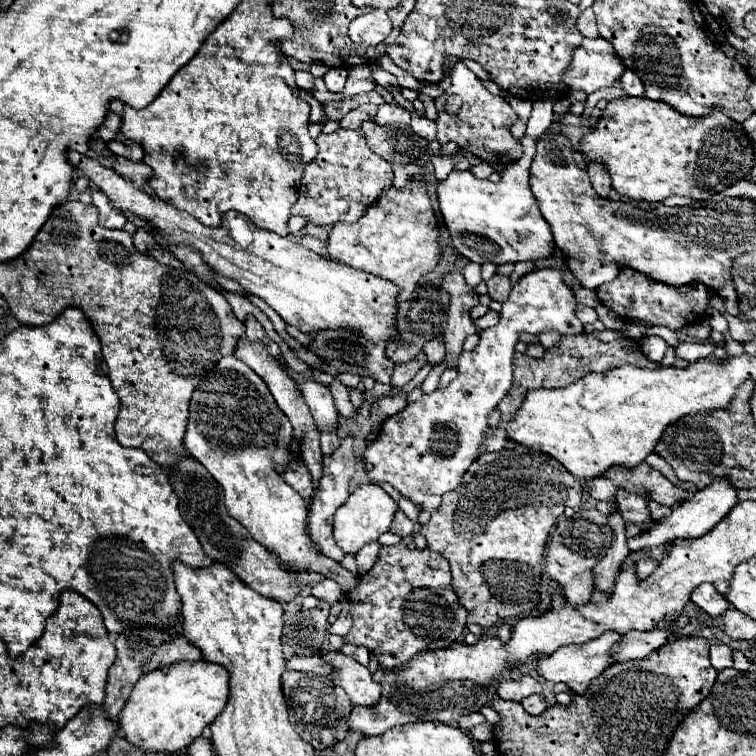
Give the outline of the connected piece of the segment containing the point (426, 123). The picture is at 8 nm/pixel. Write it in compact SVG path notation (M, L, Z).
M414 113L410 127L412 127L414 133L418 133L420 137L426 137L430 141L430 149L434 151L434 155L440 155L440 143L436 141L436 125L434 125L434 121Z

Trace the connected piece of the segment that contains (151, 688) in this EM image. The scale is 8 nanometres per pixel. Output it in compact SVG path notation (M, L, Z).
M204 659L200 661L180 661L162 669L154 669L148 675L142 677L142 681L136 683L120 721L120 727L126 735L126 739L136 745L138 749L144 751L162 751L162 753L174 753L180 751L184 747L188 747L196 737L202 735L204 727L208 727L220 713L222 707L226 707L228 701L228 693L230 691L230 673L226 673L226 669L222 669L220 665L208 663Z

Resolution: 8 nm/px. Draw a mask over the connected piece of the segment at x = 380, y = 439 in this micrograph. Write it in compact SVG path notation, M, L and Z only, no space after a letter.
M560 267L550 269L534 269L526 273L510 291L510 297L502 303L500 321L496 327L484 329L480 333L480 343L472 351L462 351L458 357L458 377L444 389L436 389L432 393L422 395L418 401L408 403L406 409L386 419L380 429L380 435L366 447L362 459L374 467L364 469L372 483L390 483L398 489L406 499L410 499L416 507L434 513L442 503L442 495L446 491L454 491L462 483L462 475L478 459L478 451L486 439L484 431L490 427L488 417L496 411L498 403L512 385L512 367L510 361L514 357L514 347L520 341L522 333L540 335L544 331L558 331L562 335L578 335L584 331L584 325L576 317L578 301L572 289L564 283L564 271Z

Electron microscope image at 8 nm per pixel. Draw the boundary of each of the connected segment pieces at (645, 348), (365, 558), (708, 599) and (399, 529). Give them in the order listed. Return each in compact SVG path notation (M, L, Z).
M650 335L650 337L644 337L642 343L640 343L640 349L642 353L646 353L646 357L654 363L660 363L664 353L666 353L666 341L662 337L656 337L656 335Z
M368 543L364 545L358 553L356 553L356 563L358 563L358 573L368 573L376 561L376 555L378 555L378 549L380 549L380 543Z
M702 583L698 589L694 589L692 601L694 601L700 609L704 609L708 615L712 615L712 617L720 617L720 615L726 613L726 609L730 607L730 603L726 601L726 597L720 595L720 593L716 591L716 587L710 585L710 583L706 583L706 585Z
M398 511L396 517L394 517L394 523L392 523L390 531L396 533L396 535L400 535L400 537L410 537L414 533L414 523L402 511Z

